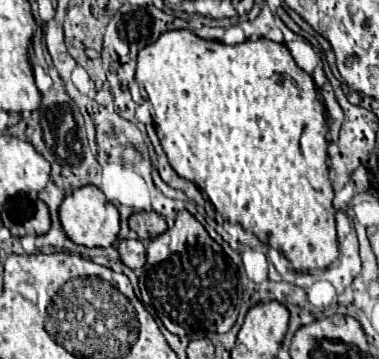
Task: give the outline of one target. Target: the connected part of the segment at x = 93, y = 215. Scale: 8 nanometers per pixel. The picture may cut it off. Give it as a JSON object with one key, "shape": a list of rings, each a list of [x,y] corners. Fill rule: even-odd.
{"shape":[[[85,185],[75,189],[71,195],[67,195],[59,207],[59,221],[61,227],[65,231],[65,235],[77,243],[77,245],[85,245],[85,247],[109,247],[115,239],[117,239],[117,231],[119,231],[119,221],[107,221],[109,219],[109,201],[105,199],[105,195],[93,187],[93,185]]]}

